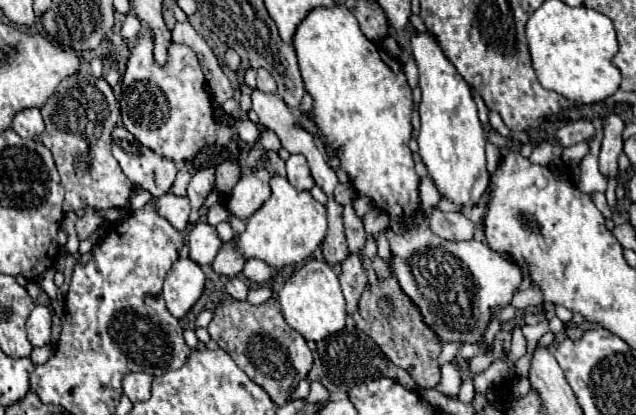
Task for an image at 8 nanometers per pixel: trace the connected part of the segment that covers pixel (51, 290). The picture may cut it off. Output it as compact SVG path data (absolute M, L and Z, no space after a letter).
M49 268L49 270L43 274L43 278L41 278L41 288L47 292L49 298L55 298L55 294L57 294L57 286L55 286L55 282L53 282L53 276L55 276L55 268Z

